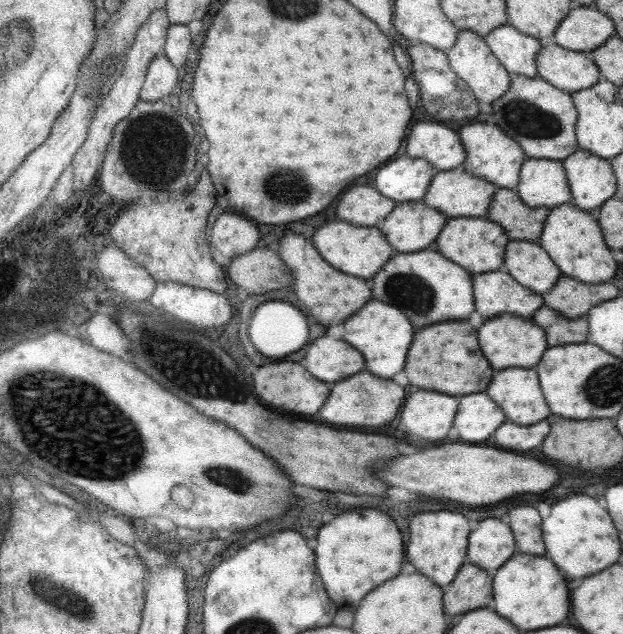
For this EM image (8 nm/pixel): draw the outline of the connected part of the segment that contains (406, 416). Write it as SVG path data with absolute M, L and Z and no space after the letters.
M416 390L406 398L400 418L410 434L420 436L422 440L440 440L452 426L456 404L458 396Z

